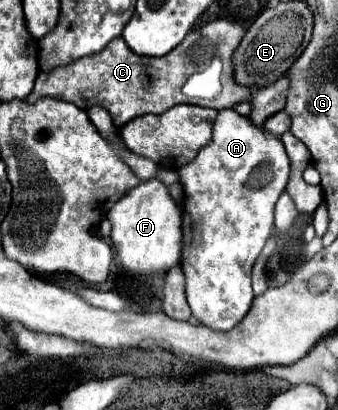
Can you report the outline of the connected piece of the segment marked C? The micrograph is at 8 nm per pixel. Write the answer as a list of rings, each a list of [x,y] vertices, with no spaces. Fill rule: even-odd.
[[[215,19],[209,21],[207,25],[191,31],[171,55],[165,55],[163,59],[143,59],[141,55],[135,55],[129,51],[127,43],[119,37],[111,41],[103,51],[95,55],[87,55],[85,59],[75,59],[75,63],[57,67],[53,71],[43,71],[39,73],[35,87],[31,95],[25,99],[29,103],[39,101],[41,97],[53,97],[53,99],[65,99],[69,103],[75,103],[81,109],[89,109],[93,105],[105,107],[111,117],[115,127],[123,127],[131,119],[147,113],[165,113],[167,109],[179,105],[179,103],[191,103],[191,105],[201,105],[201,107],[211,107],[211,109],[227,109],[233,107],[235,103],[241,103],[251,97],[253,89],[243,87],[235,81],[233,77],[233,53],[239,47],[243,35],[247,29],[231,19]],[[213,59],[221,59],[225,65],[225,83],[219,95],[211,101],[207,99],[195,99],[187,97],[181,93],[181,87],[185,81],[195,73],[203,71]],[[147,81],[147,85],[145,85]]]

